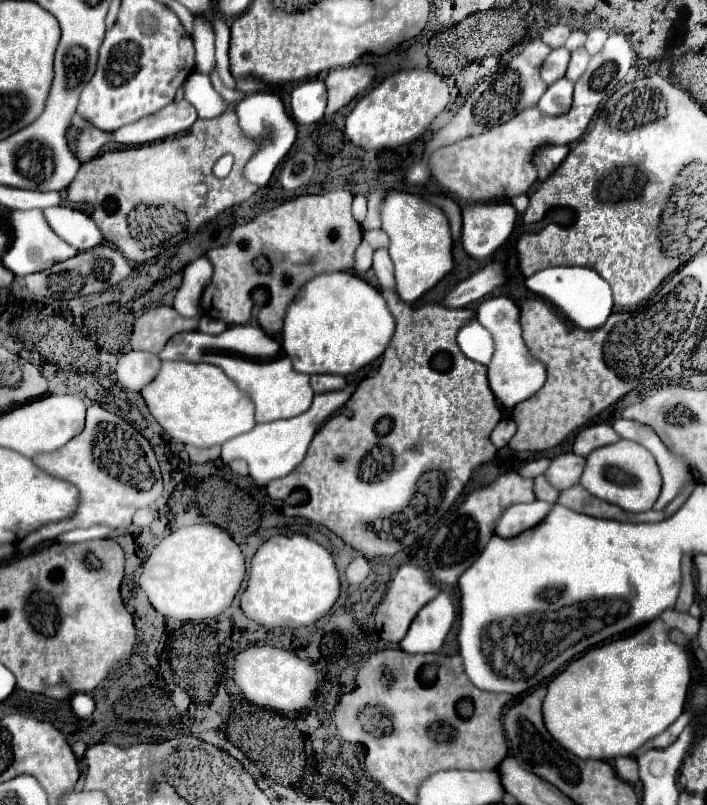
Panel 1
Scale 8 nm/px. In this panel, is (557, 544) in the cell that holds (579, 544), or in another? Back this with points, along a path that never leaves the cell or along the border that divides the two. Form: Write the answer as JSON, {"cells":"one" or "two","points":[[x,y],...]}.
{"cells":"one","points":[[567,549]]}

